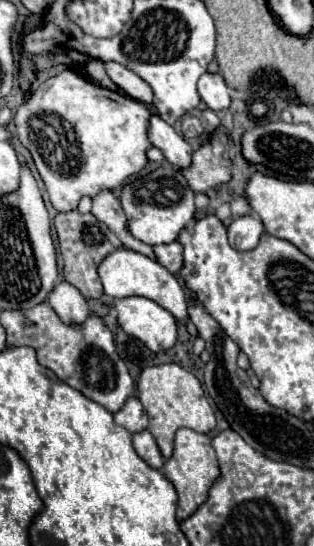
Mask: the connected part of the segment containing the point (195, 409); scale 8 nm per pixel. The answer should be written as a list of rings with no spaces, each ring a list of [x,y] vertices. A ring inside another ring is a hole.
[[[159,364],[159,366],[143,368],[137,380],[137,392],[139,392],[137,398],[141,400],[149,416],[149,432],[157,440],[159,450],[165,458],[169,458],[173,452],[173,438],[177,428],[187,426],[203,434],[215,428],[215,416],[205,398],[201,382],[179,364]]]

